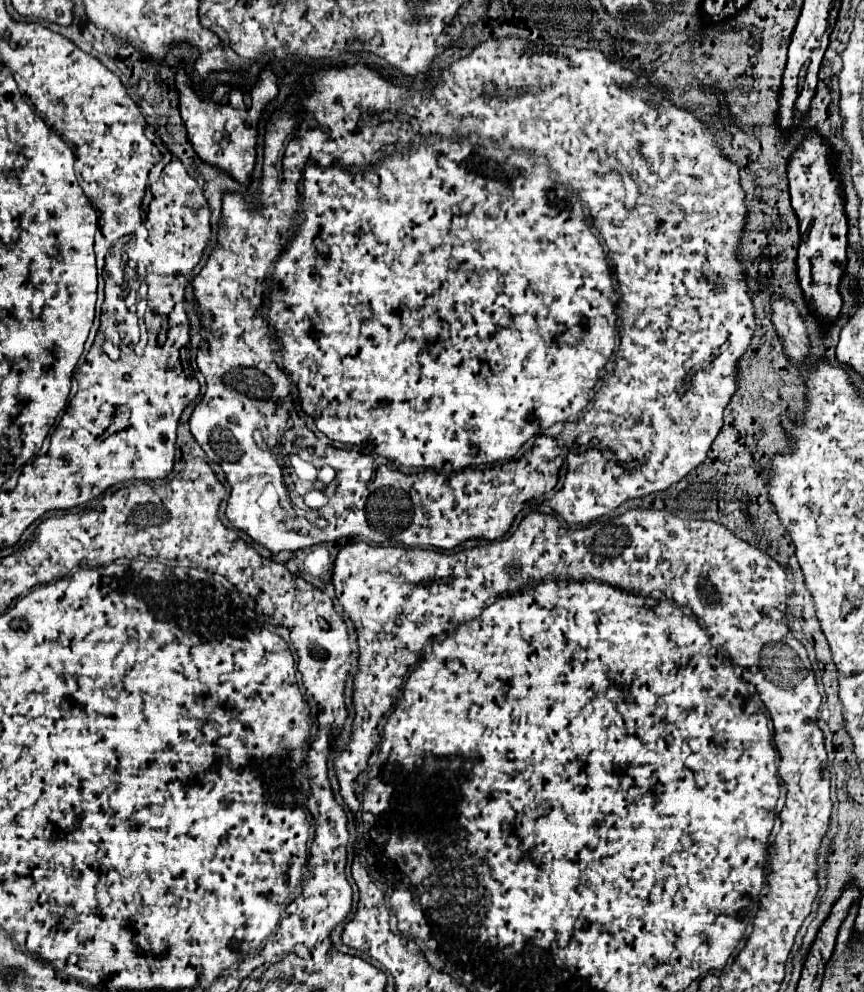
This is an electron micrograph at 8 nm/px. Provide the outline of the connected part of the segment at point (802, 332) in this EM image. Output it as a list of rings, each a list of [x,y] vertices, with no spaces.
[[[786,300],[772,302],[772,310],[772,322],[776,326],[778,336],[784,342],[784,350],[790,356],[790,360],[800,366],[802,358],[808,354],[808,336],[804,320],[800,318],[796,306]]]

